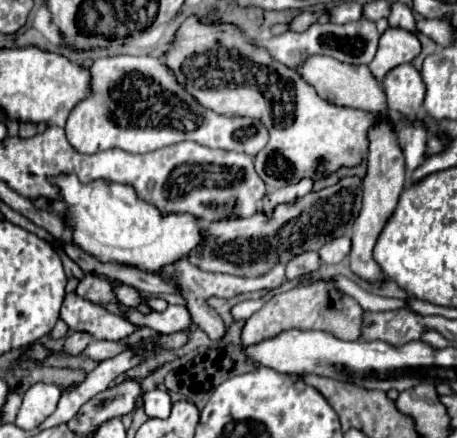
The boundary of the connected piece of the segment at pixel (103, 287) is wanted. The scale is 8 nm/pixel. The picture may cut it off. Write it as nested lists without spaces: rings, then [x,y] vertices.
[[[86,274],[84,280],[78,284],[76,288],[76,294],[88,302],[94,302],[94,304],[100,304],[104,306],[110,314],[116,314],[120,318],[124,318],[124,312],[120,308],[120,302],[114,294],[114,288],[108,280],[100,280],[92,274]]]

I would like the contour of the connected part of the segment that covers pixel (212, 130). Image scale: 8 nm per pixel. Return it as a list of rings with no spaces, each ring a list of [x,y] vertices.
[[[108,56],[92,64],[92,90],[94,94],[82,100],[68,116],[66,138],[76,152],[96,154],[110,148],[120,148],[128,154],[146,154],[158,148],[166,148],[184,140],[198,142],[208,148],[244,152],[256,156],[268,142],[268,130],[260,120],[254,118],[226,118],[204,106],[200,106],[184,88],[178,86],[174,74],[166,68],[160,58],[152,56]]]

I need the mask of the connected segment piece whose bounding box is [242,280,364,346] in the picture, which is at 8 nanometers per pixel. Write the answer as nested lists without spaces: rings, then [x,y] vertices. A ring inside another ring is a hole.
[[[320,280],[312,286],[300,286],[300,288],[292,288],[288,292],[276,294],[272,300],[268,300],[252,318],[246,320],[246,326],[242,330],[242,342],[244,346],[250,346],[290,328],[324,330],[324,332],[332,332],[334,336],[342,340],[358,340],[362,312],[364,310],[354,298],[340,294],[332,284]]]

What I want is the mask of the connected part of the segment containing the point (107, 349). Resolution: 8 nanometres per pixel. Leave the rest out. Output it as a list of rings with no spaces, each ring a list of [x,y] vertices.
[[[102,340],[102,342],[88,344],[84,354],[88,358],[102,362],[102,360],[108,360],[108,358],[114,358],[116,354],[120,354],[120,350],[124,350],[124,346],[128,346],[128,344],[126,342],[106,342],[106,340]]]

